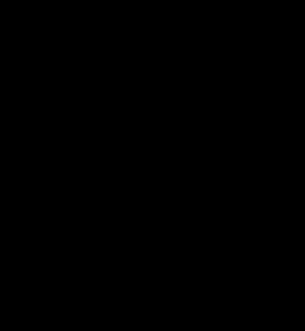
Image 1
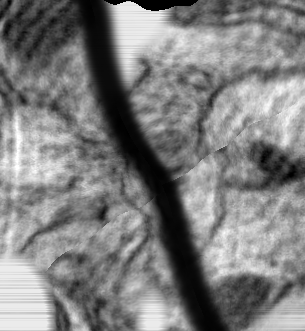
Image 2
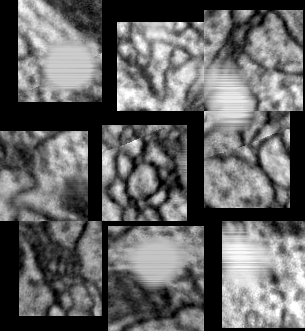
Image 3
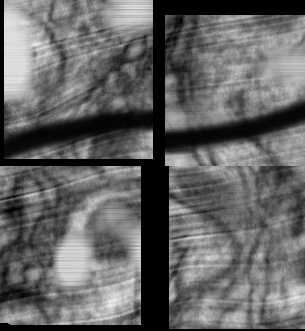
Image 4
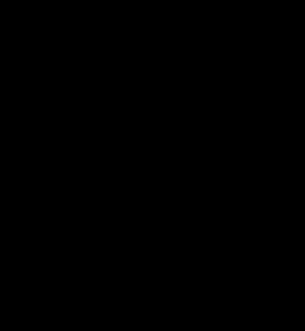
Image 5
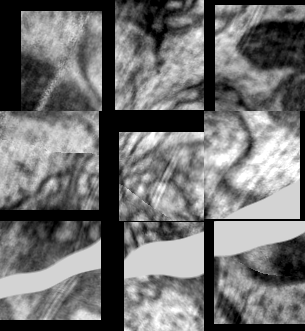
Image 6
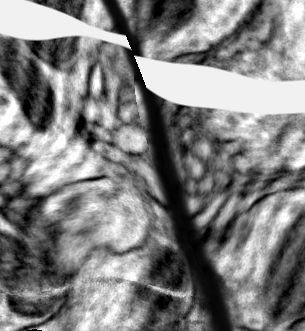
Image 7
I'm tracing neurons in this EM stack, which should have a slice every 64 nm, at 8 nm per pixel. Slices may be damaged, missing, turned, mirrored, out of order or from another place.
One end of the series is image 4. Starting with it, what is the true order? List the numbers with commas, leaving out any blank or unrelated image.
4, 2, 3, 7, 6

